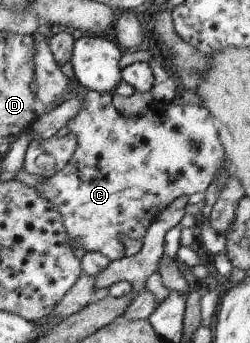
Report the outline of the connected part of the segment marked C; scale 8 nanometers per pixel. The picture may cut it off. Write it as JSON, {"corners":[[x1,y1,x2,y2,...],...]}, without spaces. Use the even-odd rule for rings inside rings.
{"corners":[[35,32,32,38,36,49,34,75,37,81,35,94,39,107,47,101,69,99,76,94,84,98,82,110,79,110,66,125,77,136,76,152,61,171,47,179,47,183,35,187,61,212,71,247,71,243,79,239,79,243,87,252,100,251,110,262,121,259,125,256,123,237,143,239,149,226,173,201,184,195,204,193,215,179,225,155,214,117,201,103,180,106,163,100,155,101,151,108,140,116,125,117,113,105,113,93,90,90,79,83,72,85,55,61,47,38,39,32]]}

